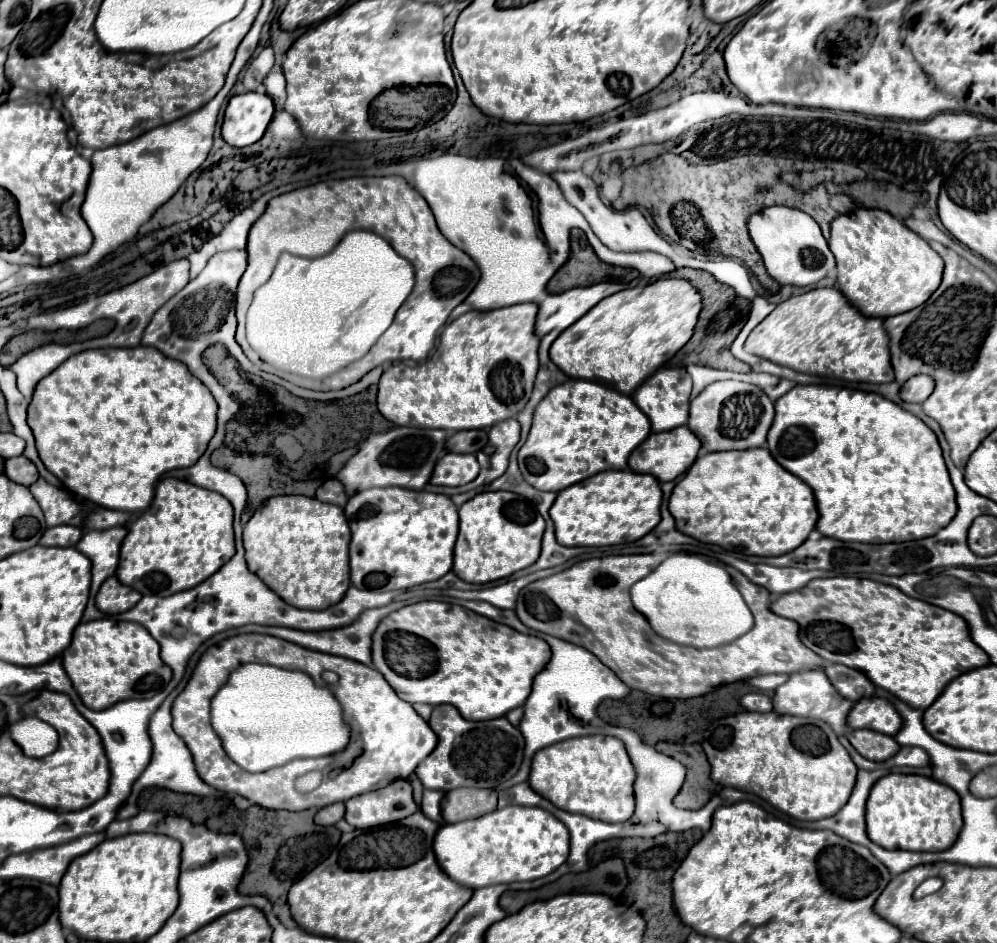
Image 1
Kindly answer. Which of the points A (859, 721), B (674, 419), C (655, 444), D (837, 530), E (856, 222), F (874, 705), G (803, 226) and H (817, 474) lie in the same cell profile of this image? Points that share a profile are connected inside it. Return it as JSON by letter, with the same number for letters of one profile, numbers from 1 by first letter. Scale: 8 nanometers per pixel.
{"A":1,"B":2,"C":3,"D":4,"E":5,"F":1,"G":6,"H":4}

